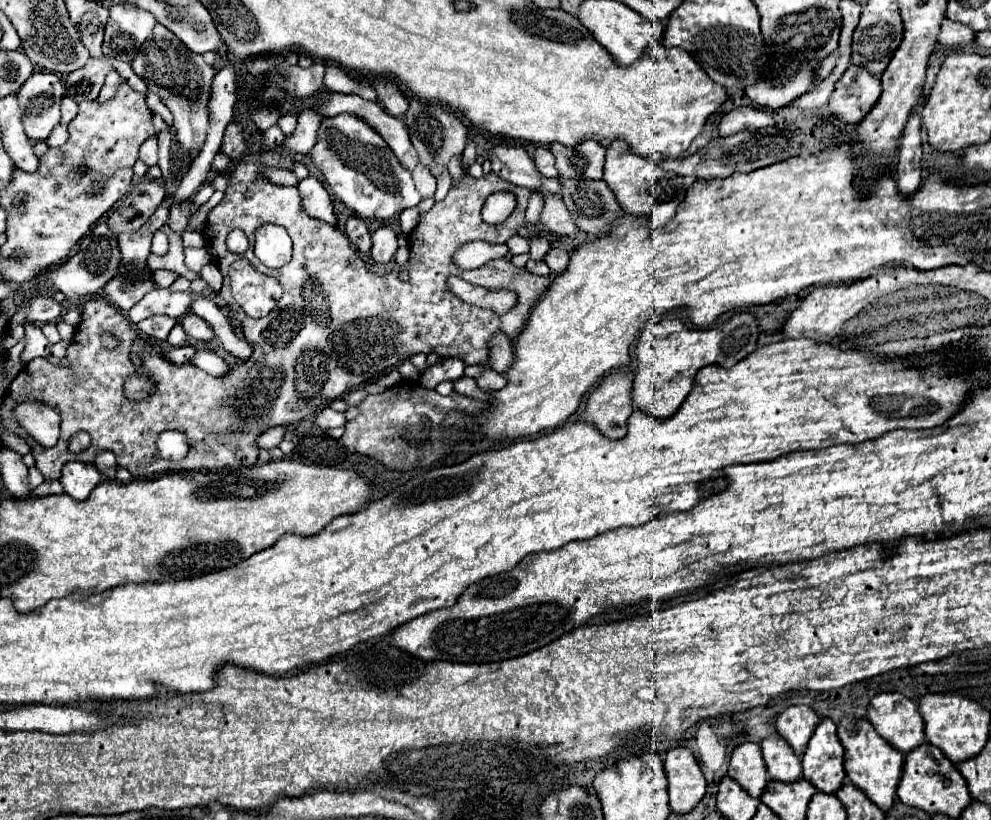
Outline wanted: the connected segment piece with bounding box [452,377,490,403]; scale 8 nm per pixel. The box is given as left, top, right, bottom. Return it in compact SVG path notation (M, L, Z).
M460 377L460 379L454 381L452 385L454 385L454 391L456 391L456 393L462 393L462 395L466 395L466 397L474 397L474 399L478 399L480 403L488 403L488 401L490 401L490 395L486 395L486 393L476 385L476 379Z

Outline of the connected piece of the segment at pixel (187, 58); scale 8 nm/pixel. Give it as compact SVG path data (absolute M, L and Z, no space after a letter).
M156 23L150 39L140 47L140 53L132 61L134 73L146 81L148 89L166 103L166 107L174 115L174 131L180 141L180 147L188 155L198 155L200 147L206 141L208 131L208 99L210 99L210 83L216 71L204 63L202 55L186 49L180 39L166 29L162 23Z

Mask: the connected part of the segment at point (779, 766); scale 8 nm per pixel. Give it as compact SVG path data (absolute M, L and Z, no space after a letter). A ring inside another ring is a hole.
M772 733L770 737L766 737L760 743L760 747L762 747L762 755L766 761L770 779L792 783L802 777L800 757L792 751L792 747L778 733Z

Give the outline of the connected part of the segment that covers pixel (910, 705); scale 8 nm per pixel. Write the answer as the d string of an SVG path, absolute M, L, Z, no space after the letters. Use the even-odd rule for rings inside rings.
M896 691L878 693L868 705L866 719L898 751L908 753L924 741L922 715L916 703Z

